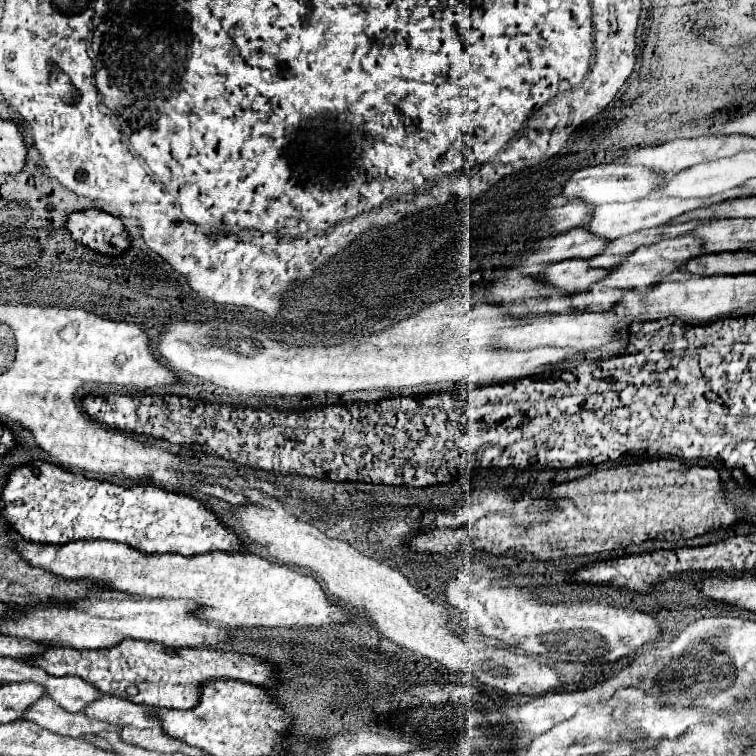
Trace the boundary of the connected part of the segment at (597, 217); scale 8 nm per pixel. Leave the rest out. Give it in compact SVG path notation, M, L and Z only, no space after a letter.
M733 188L733 190L727 190L727 192L717 194L717 196L709 196L709 198L689 198L689 200L683 200L683 198L647 198L647 200L637 200L637 202L627 202L627 204L603 204L603 206L593 208L593 218L591 218L589 224L585 224L585 228L595 236L615 240L615 238L621 238L621 236L627 236L627 234L633 234L633 232L639 232L639 230L669 224L677 216L691 212L695 208L705 208L707 204L713 206L713 204L719 204L721 200L725 202L725 200L731 200L731 198L745 198L749 194L751 194L749 190Z

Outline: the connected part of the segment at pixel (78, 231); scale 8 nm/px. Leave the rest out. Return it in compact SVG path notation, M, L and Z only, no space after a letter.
M101 210L69 214L67 230L79 244L107 256L121 256L131 246L121 220Z

